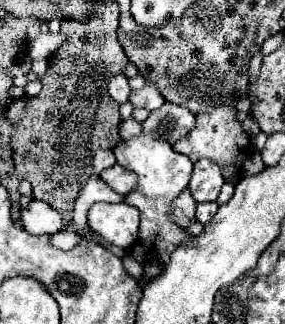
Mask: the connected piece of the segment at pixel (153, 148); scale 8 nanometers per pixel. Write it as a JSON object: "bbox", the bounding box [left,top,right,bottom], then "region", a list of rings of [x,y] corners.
{"bbox":[114,131,192,261],"region":[[[142,131],[140,135],[122,141],[116,149],[114,149],[116,161],[126,167],[132,169],[138,175],[138,185],[136,189],[126,195],[126,203],[134,205],[140,211],[140,235],[138,241],[128,249],[128,257],[136,259],[136,261],[146,261],[152,259],[152,253],[158,257],[156,251],[172,251],[182,243],[190,241],[190,235],[180,229],[178,225],[168,221],[168,209],[170,203],[178,197],[178,193],[190,183],[190,175],[192,175],[192,161],[186,155],[174,153],[172,147],[168,145],[168,141],[162,141],[162,137],[156,137],[152,133]]]}

